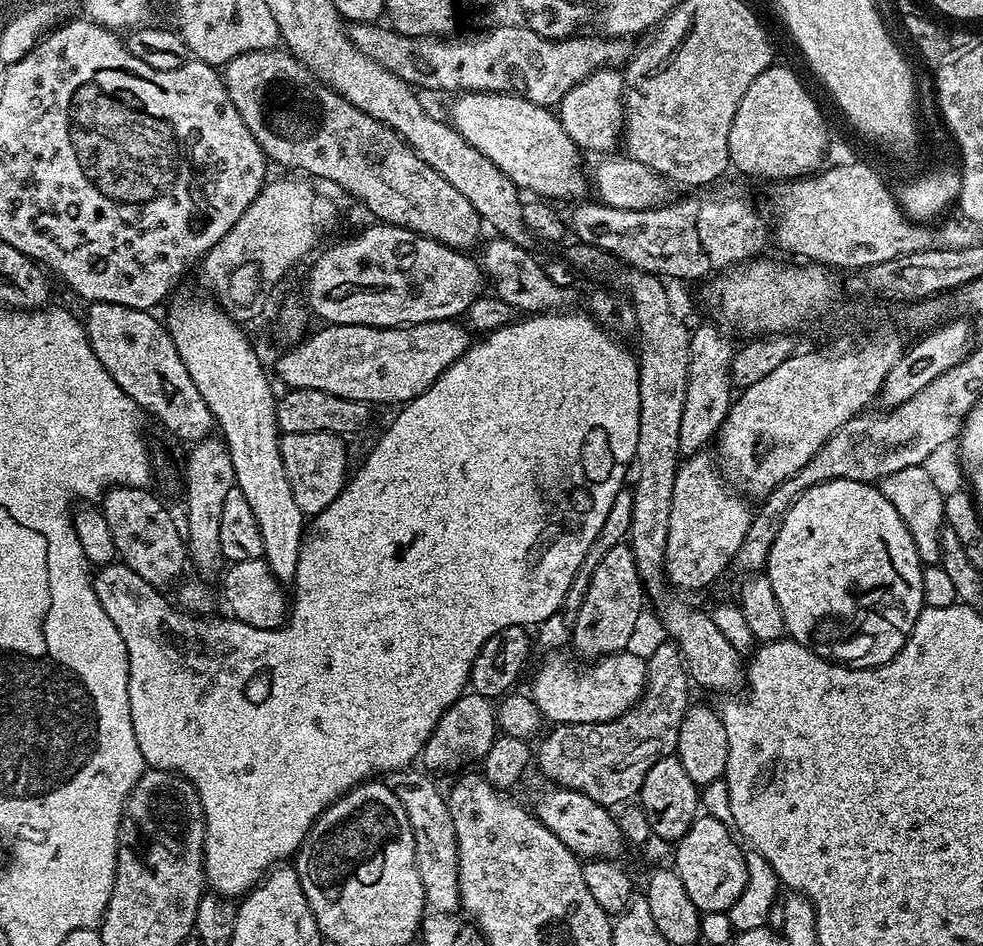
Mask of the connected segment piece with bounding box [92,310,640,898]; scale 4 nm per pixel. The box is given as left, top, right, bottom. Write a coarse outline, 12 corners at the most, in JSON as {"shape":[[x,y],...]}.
{"shape":[[587,311],[477,339],[304,529],[278,628],[92,585],[243,897],[421,755],[638,450]]}

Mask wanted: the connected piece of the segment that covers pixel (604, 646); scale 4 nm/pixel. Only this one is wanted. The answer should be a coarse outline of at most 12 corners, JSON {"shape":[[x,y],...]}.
{"shape":[[627,543],[591,565],[570,641],[580,658],[625,651],[646,608]]}

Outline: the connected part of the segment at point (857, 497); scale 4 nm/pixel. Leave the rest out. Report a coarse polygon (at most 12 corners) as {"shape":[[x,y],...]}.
{"shape":[[876,484],[780,517],[766,574],[785,633],[925,607],[914,538]]}

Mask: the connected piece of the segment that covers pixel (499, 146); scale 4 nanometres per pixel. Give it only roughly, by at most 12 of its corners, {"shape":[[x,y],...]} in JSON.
{"shape":[[460,92],[450,123],[517,188],[585,195],[559,115],[505,92]]}

